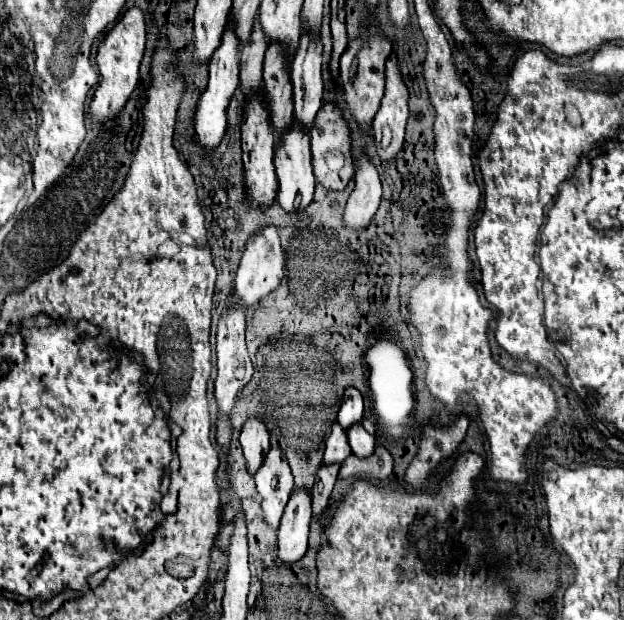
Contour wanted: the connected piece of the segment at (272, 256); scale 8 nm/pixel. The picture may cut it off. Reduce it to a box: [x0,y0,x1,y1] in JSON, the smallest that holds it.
[235,226,285,306]

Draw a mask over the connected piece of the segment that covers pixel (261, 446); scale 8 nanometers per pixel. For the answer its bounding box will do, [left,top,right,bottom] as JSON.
[241,418,269,474]

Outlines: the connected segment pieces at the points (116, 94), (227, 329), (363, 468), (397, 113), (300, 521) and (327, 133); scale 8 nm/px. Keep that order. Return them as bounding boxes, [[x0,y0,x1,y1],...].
[[89,8,145,124],[215,308,253,454],[339,444,393,480],[373,50,409,160],[279,488,311,562],[311,100,355,190]]

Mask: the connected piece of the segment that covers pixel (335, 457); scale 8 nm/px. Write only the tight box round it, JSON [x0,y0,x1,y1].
[325,420,351,462]

